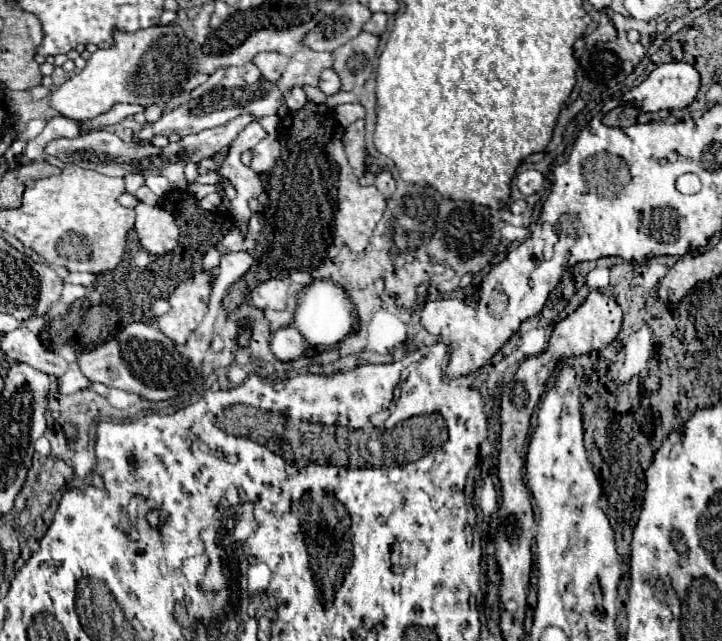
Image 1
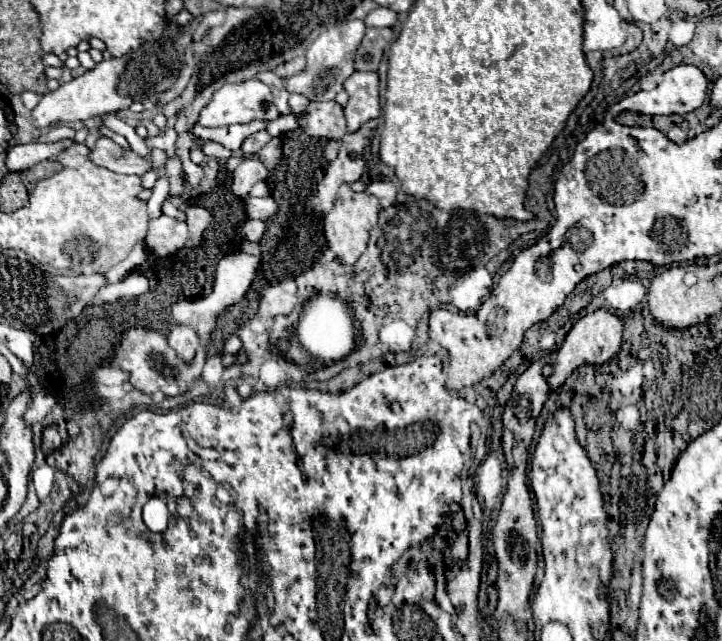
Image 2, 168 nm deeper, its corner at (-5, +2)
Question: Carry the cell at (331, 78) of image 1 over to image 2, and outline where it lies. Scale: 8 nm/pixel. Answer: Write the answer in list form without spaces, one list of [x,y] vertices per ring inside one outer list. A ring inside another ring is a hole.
[[[354,72],[346,82],[344,90],[350,100],[346,106],[346,114],[356,112],[356,118],[348,118],[348,132],[358,130],[362,122],[380,116],[380,100],[378,100],[378,74],[376,72]]]

